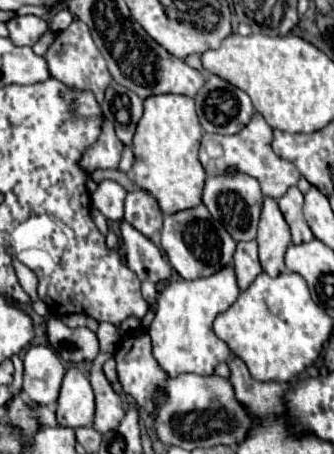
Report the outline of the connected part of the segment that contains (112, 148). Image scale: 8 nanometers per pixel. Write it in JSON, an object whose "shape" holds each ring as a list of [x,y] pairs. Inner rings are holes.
{"shape":[[[103,121],[97,141],[83,151],[79,167],[85,169],[87,173],[93,173],[95,169],[117,169],[121,151],[123,143],[117,139],[113,125],[109,121]]]}

